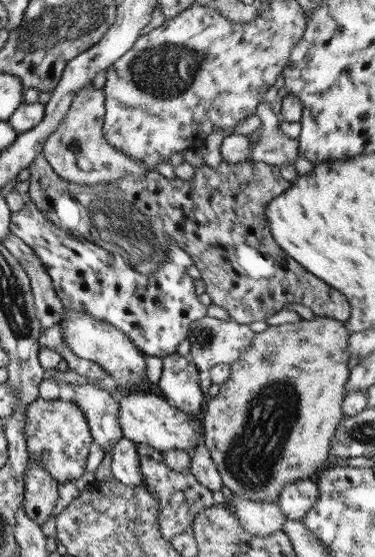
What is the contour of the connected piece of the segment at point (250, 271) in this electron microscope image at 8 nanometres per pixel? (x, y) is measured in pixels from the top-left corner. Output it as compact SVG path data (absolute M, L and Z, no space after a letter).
M39 154L32 163L27 166L29 177L28 188L26 195L32 201L32 204L39 209L41 215L46 220L50 220L52 224L58 225L60 229L72 233L74 236L80 236L84 240L92 241L96 246L108 251L109 254L116 255L122 259L122 262L132 270L140 274L150 274L154 272L160 263L165 260L169 242L176 244L180 250L188 253L189 258L193 260L193 265L198 269L198 278L204 284L204 291L210 302L224 308L230 318L237 324L249 325L253 322L264 321L272 315L278 313L284 304L302 304L310 308L314 315L324 316L336 321L346 321L349 318L349 304L341 292L335 288L328 286L323 280L316 278L311 272L308 272L303 266L300 266L293 258L290 258L275 242L269 231L267 220L265 219L265 208L269 200L276 198L281 192L288 190L291 187L291 181L286 180L280 173L277 165L264 164L263 162L254 162L252 160L243 160L236 164L220 161L216 169L212 169L206 165L206 176L198 176L198 171L195 170L195 175L190 178L181 178L179 175L173 179L166 179L164 176L157 173L156 170L148 171L143 177L137 177L132 173L126 173L121 179L113 183L85 185L70 183L66 179L60 178L46 162L46 159Z

